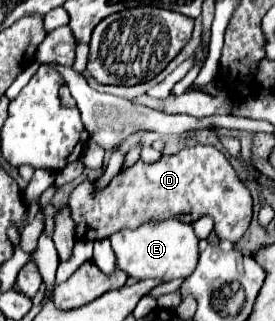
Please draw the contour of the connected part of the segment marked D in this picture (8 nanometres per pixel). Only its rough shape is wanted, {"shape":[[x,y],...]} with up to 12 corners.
{"shape":[[213,146],[71,196],[77,240],[177,218],[239,242],[251,194]]}

